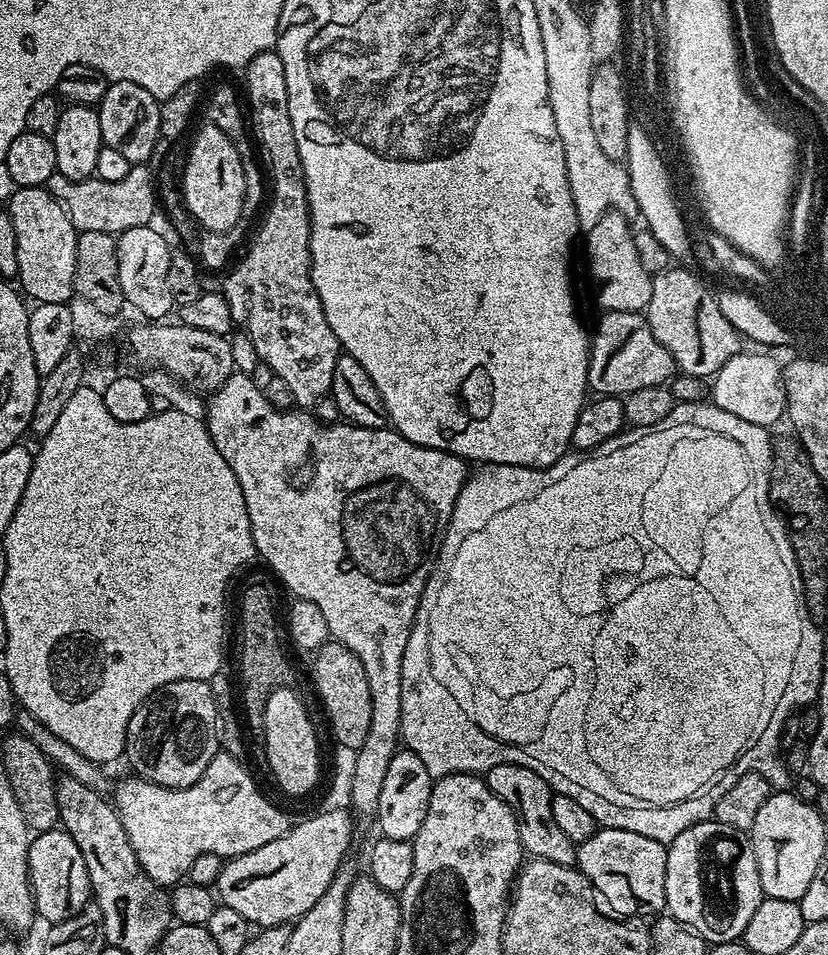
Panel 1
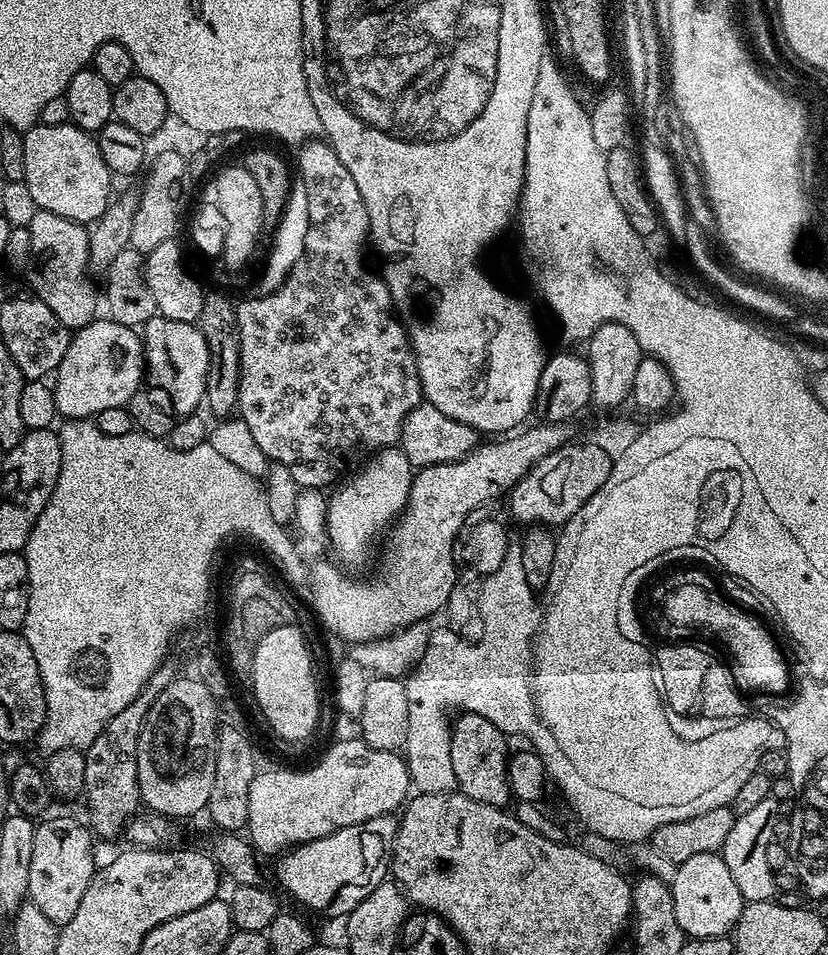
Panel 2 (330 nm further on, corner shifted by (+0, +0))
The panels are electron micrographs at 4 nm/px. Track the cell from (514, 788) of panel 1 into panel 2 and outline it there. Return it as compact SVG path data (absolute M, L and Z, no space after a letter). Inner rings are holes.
M473 712L459 713L452 721L452 737L450 738L450 766L454 766L454 778L457 789L466 798L474 798L474 802L482 802L486 806L504 808L507 800L513 799L508 781L508 758L510 755L509 737L494 722L482 718Z

